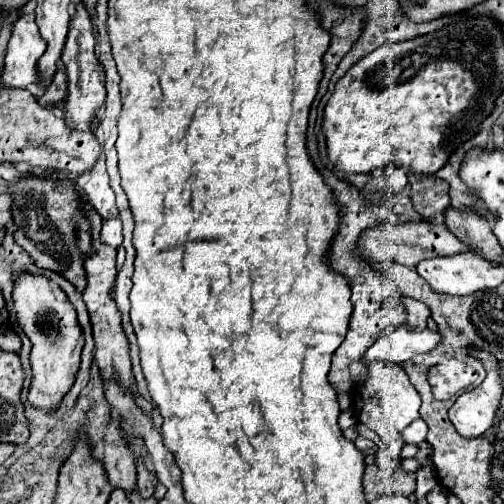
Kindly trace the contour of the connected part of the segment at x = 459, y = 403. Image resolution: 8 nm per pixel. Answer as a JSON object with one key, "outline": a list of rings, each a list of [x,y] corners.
{"outline":[[[475,352],[473,354],[483,362],[487,370],[487,378],[481,386],[477,386],[471,392],[461,394],[453,404],[453,418],[449,418],[455,426],[455,430],[465,436],[481,436],[495,418],[495,410],[499,406],[501,394],[503,394],[503,378],[499,374],[499,364],[489,352]]]}

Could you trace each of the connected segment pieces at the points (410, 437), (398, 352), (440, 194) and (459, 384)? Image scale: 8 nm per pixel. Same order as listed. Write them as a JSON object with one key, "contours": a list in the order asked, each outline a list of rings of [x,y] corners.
{"contours":[[[[421,418],[415,420],[415,422],[411,422],[411,424],[403,430],[403,438],[405,438],[405,442],[411,442],[411,444],[419,444],[419,442],[423,442],[425,436],[427,436],[427,424],[425,424]]],[[[397,326],[387,336],[381,336],[365,352],[365,362],[389,360],[395,364],[403,364],[415,354],[433,352],[433,348],[437,348],[439,342],[441,342],[439,332],[431,332],[427,328],[423,332],[415,332],[415,330],[407,330],[405,326]]],[[[409,172],[409,188],[415,210],[425,218],[433,220],[435,214],[441,214],[449,208],[449,184],[437,176],[413,174]]],[[[441,360],[439,364],[431,366],[427,374],[427,382],[433,388],[433,396],[439,400],[447,400],[463,392],[475,380],[477,380],[475,368],[459,360]]]]}

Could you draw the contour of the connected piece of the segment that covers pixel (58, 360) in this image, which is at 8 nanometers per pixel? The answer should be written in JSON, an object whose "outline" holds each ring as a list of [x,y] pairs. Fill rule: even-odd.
{"outline":[[[19,274],[13,290],[13,300],[15,312],[19,316],[19,326],[33,342],[31,348],[33,382],[29,390],[29,402],[47,412],[59,406],[61,398],[75,382],[83,348],[83,332],[77,322],[75,308],[67,300],[65,292],[53,280],[47,280],[43,276]]]}

